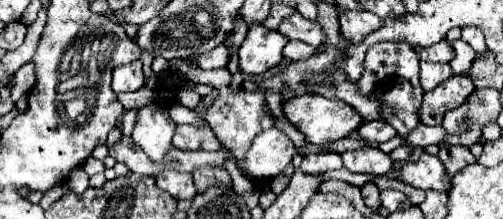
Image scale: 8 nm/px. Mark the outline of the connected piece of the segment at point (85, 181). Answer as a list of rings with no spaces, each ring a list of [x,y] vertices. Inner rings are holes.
[[[77,166],[77,168],[69,174],[67,186],[69,186],[69,190],[73,190],[73,192],[81,192],[81,194],[87,190],[87,186],[89,186],[89,176],[83,172],[81,166]]]

